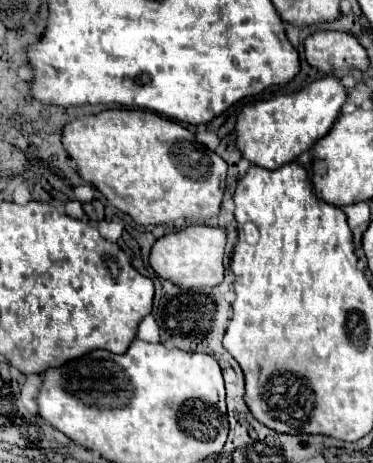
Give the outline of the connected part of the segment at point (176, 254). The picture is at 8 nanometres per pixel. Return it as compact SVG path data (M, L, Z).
M188 226L180 232L166 234L156 240L150 252L150 266L154 272L166 280L172 280L178 286L200 288L200 286L218 286L224 278L224 246L226 232L216 226Z

